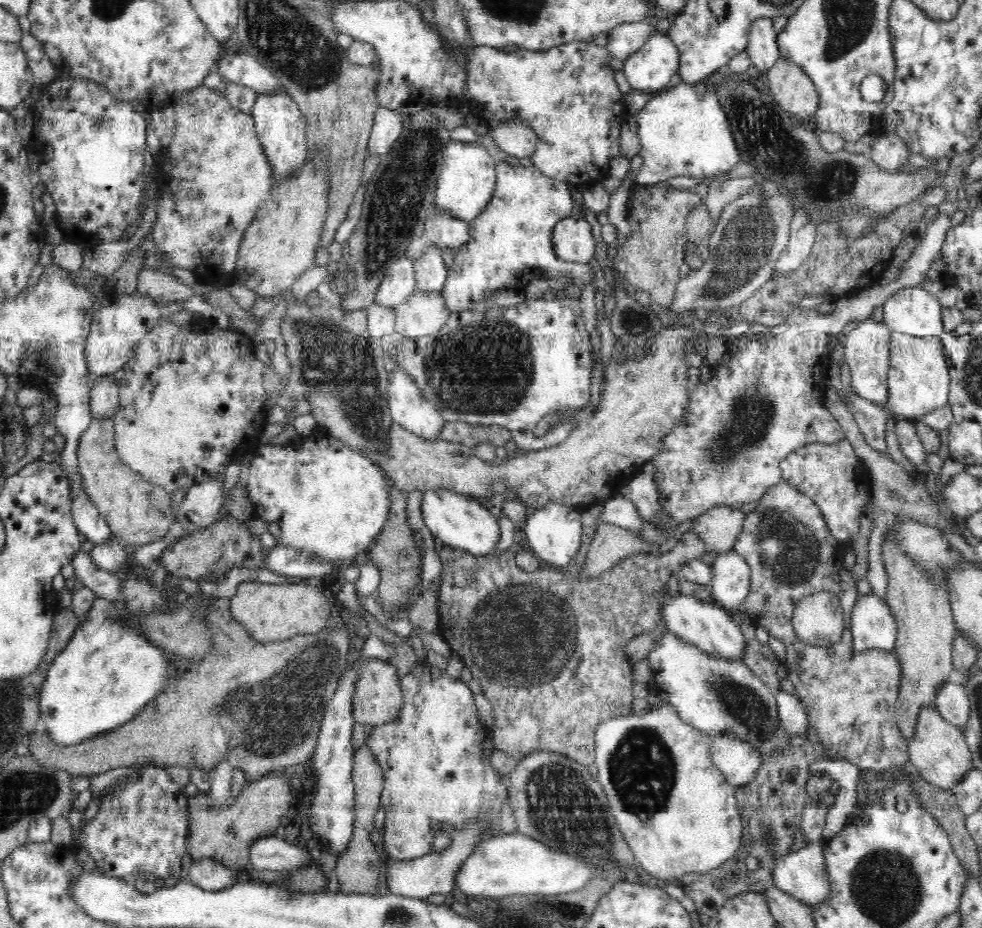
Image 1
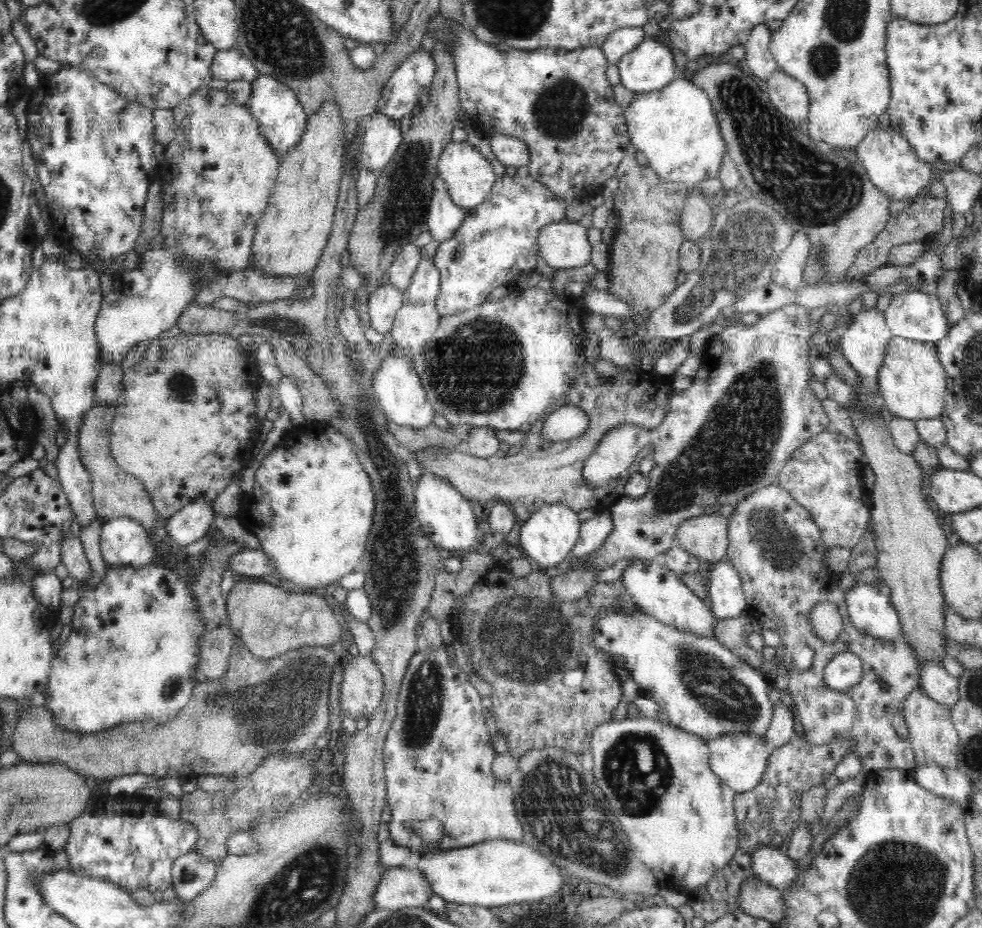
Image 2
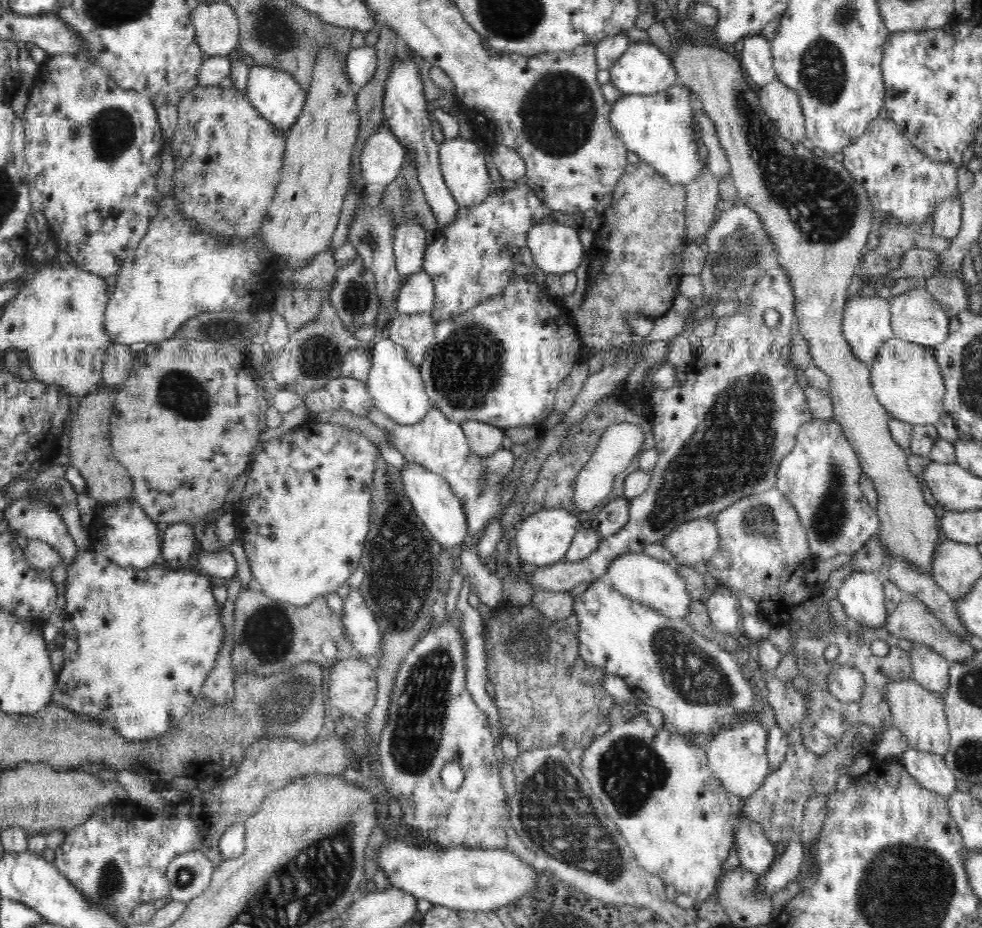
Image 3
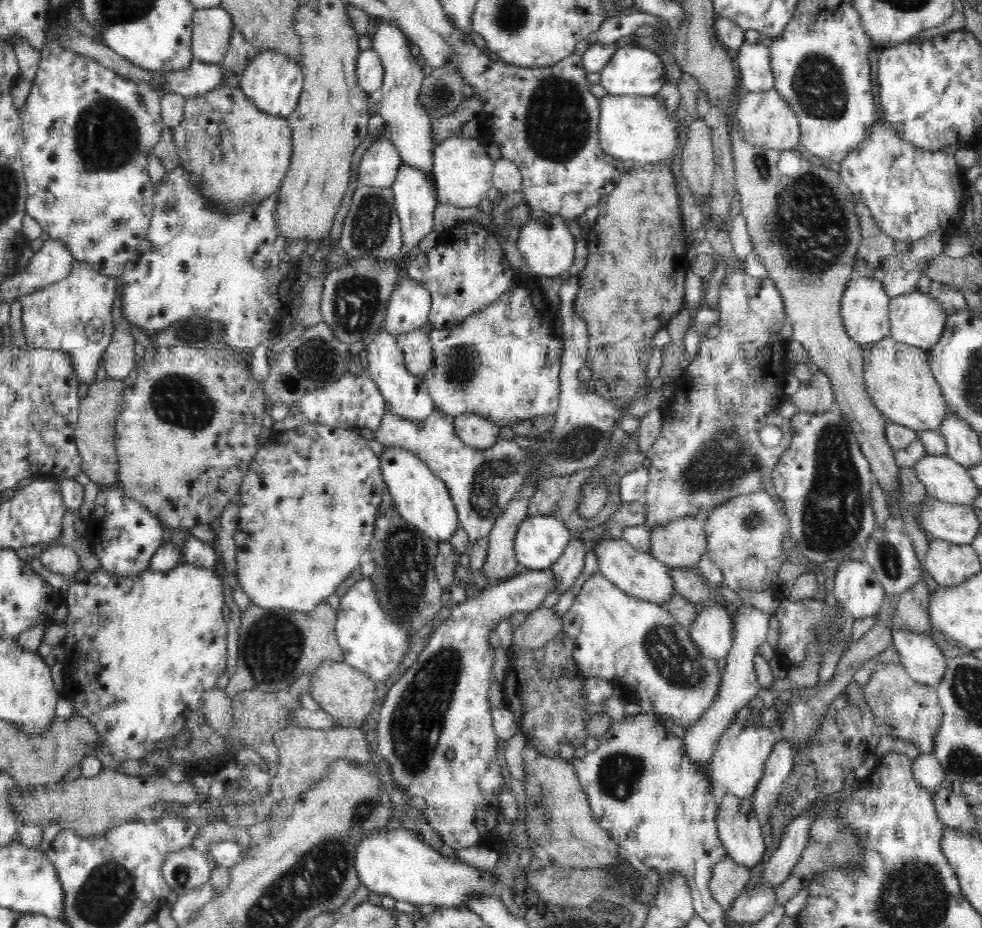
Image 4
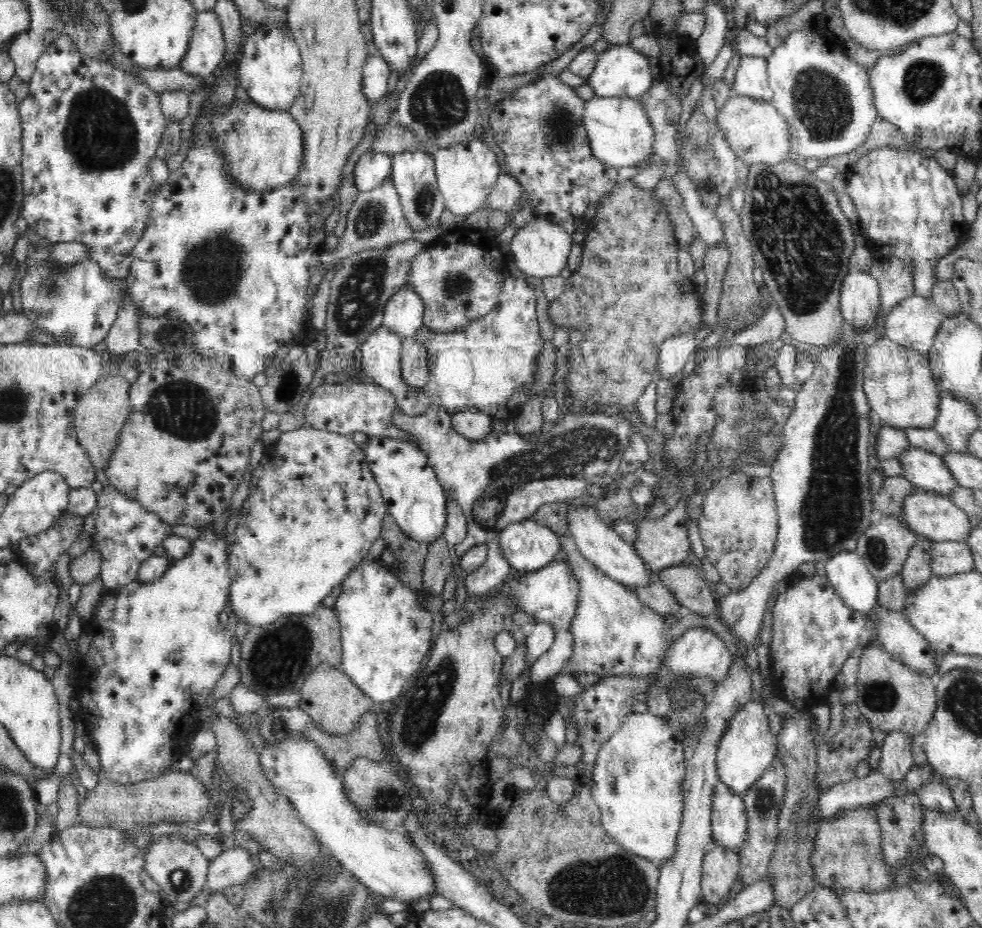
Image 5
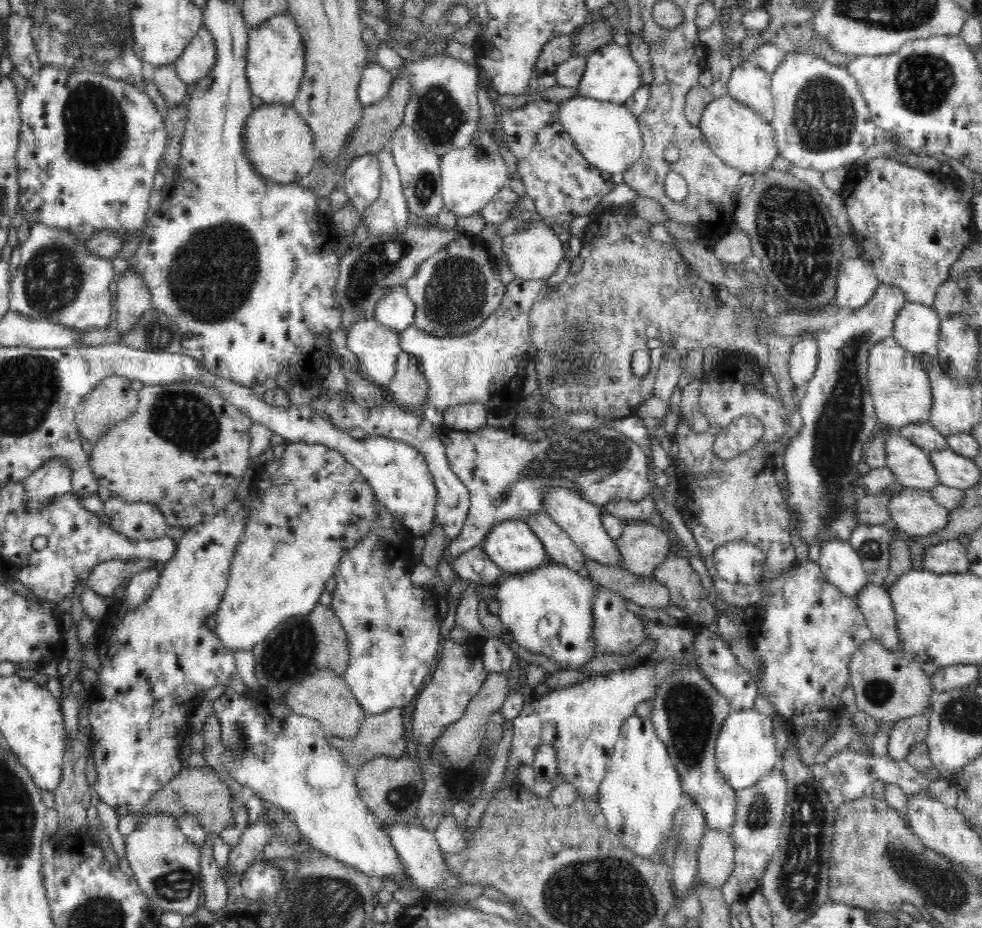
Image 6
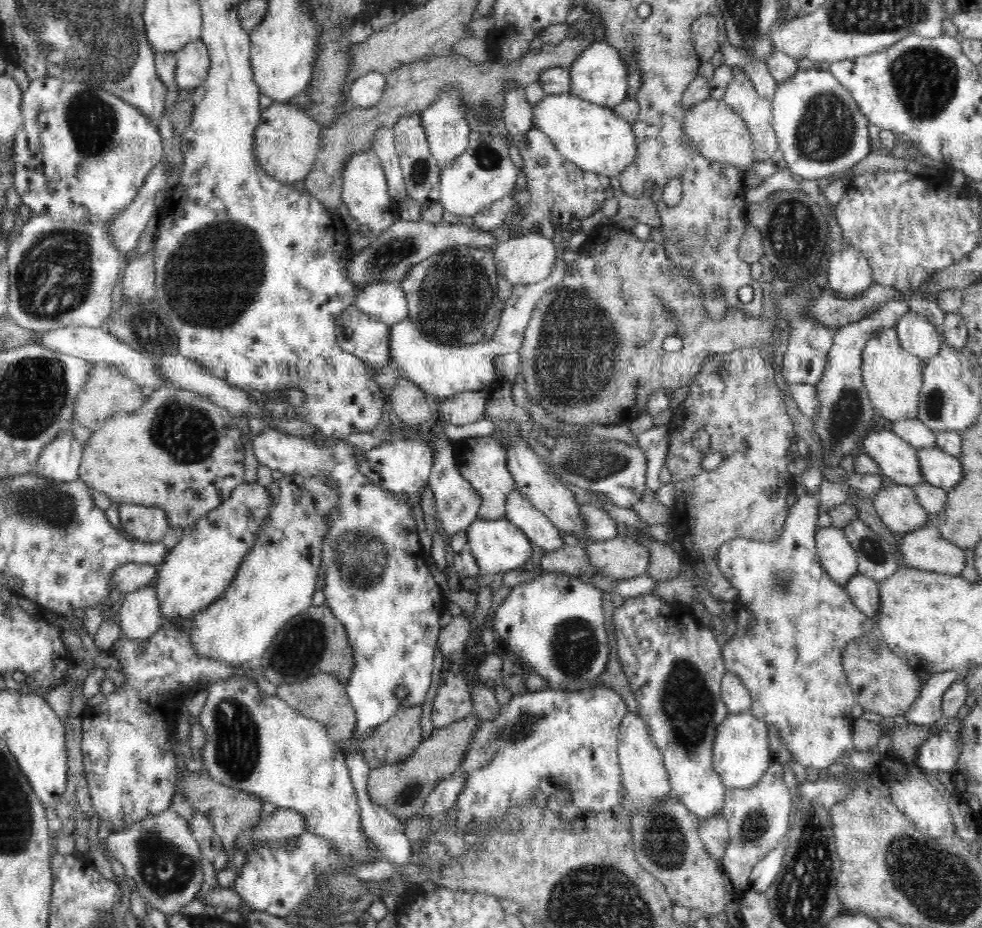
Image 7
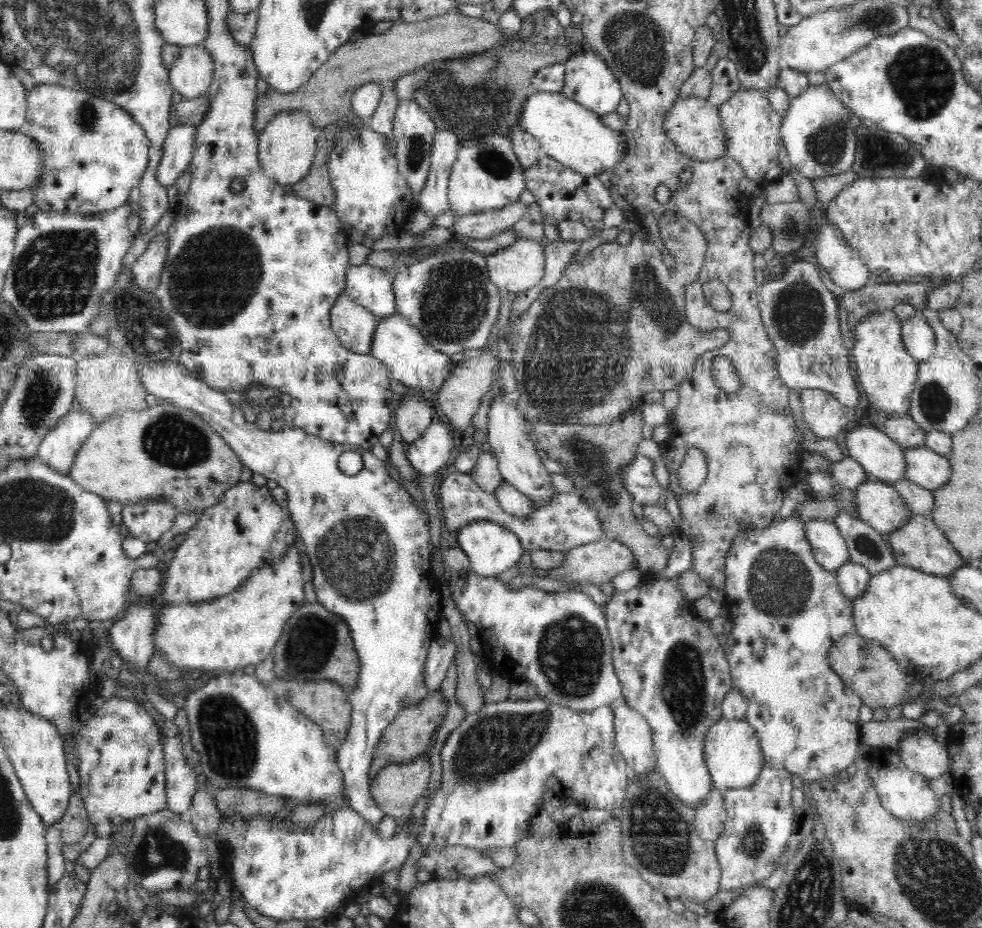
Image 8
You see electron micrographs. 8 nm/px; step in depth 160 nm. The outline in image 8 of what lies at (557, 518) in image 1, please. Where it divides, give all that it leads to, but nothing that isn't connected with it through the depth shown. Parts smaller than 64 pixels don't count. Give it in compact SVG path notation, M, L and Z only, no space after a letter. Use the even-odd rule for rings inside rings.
M480 520L472 522L457 531L456 545L461 549L470 560L470 571L476 575L493 577L516 566L519 562L524 549L520 539L506 528L497 523Z

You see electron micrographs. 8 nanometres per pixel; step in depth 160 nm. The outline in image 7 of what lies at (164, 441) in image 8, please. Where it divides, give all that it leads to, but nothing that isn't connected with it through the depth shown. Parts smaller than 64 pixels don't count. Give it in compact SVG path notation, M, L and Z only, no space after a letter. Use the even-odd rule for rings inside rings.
M160 388L155 390L145 398L142 406L132 412L114 413L108 417L99 429L96 429L83 445L83 455L81 456L79 479L85 482L90 489L106 494L110 499L118 500L125 504L147 505L164 510L169 525L171 527L190 527L200 518L215 510L223 504L237 487L245 483L244 480L244 443L242 443L242 432L237 425L237 419L232 417L226 408L217 405L209 400L206 395L200 395L194 391L171 388Z

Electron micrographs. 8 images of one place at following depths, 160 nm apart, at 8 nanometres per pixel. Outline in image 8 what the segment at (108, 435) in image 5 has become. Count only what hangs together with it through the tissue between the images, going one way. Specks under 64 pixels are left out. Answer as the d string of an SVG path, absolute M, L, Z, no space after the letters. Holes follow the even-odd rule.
M105 352L101 355L76 358L76 361L75 407L90 413L97 423L101 423L116 412L141 411L147 408L148 392L140 379L140 369L133 360L121 353Z

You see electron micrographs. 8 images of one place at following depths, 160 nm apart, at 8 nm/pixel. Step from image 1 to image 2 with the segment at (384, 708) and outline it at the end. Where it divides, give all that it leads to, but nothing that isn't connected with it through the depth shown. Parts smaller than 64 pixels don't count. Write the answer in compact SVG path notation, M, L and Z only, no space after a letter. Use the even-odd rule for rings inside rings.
M356 655L344 668L339 705L342 713L358 721L369 719L382 700L384 679L370 656Z

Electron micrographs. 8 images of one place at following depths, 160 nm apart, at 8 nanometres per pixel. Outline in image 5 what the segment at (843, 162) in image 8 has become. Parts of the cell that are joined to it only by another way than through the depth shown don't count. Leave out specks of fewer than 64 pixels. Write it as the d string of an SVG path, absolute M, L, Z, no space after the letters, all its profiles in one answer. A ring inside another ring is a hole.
M819 13L808 29L790 34L790 37L774 49L767 59L768 83L773 93L770 101L786 119L791 134L790 149L792 153L798 155L801 162L808 159L828 162L830 159L863 147L877 118L866 68L851 59L841 46L832 48L828 45L822 39L822 32L826 30L824 14Z

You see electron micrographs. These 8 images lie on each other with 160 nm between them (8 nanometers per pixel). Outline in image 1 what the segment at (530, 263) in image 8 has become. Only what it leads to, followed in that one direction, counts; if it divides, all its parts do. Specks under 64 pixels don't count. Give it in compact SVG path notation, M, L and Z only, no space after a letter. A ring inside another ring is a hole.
M572 214L559 220L551 237L555 255L560 260L580 264L594 261L596 241L586 219Z

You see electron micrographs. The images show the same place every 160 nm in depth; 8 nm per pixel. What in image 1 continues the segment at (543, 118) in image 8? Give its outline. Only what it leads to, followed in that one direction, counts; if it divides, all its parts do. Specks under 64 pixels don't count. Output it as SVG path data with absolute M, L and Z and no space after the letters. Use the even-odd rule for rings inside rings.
M680 83L673 88L661 90L652 94L645 106L636 112L637 133L640 140L641 152L639 153L644 163L637 173L635 182L641 185L664 183L674 176L702 176L714 177L714 174L723 174L740 161L740 153L736 149L736 140L732 136L728 117L720 106L716 97L715 84L684 84Z

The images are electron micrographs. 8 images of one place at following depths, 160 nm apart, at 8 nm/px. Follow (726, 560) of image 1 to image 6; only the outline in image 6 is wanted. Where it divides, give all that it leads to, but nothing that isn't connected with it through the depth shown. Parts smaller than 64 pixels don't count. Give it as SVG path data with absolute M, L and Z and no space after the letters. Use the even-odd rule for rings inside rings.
M704 626L694 642L694 647L696 647L696 652L694 652L696 667L700 667L704 677L714 685L714 688L724 698L728 699L732 710L754 708L754 702L756 702L756 696L758 696L757 685L752 675L738 663L738 660L730 651L729 642L724 641L720 634L710 632ZM673 658L662 662L650 661L631 670L598 674L572 686L528 699L520 714L513 718L506 771L518 775L520 766L532 766L538 746L547 744L556 751L563 782L575 786L580 798L598 803L598 788L606 777L623 720L635 714L634 708L639 702L655 696L657 686L663 683L674 663Z

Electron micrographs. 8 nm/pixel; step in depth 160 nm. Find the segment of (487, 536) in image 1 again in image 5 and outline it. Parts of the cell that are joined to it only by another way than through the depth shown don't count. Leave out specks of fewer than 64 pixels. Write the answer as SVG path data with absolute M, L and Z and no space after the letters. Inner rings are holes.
M369 437L364 445L363 451L366 462L370 464L372 474L380 486L387 513L392 516L398 527L410 539L418 542L431 543L443 536L446 520L448 520L448 512L446 511L448 497L442 489L432 465L429 464L426 453L412 443L391 438Z

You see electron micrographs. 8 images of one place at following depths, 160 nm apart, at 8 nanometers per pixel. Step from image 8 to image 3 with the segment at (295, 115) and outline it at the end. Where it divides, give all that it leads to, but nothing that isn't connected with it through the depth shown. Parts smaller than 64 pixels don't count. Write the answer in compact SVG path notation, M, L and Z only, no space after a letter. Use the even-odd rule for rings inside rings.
M198 85L192 88L191 92L183 96L183 99L177 104L177 107L179 119L176 130L171 138L170 148L175 164L173 178L175 182L174 194L176 194L176 202L178 202L180 210L186 214L186 218L194 220L198 224L198 228L204 233L208 232L208 234L214 234L214 236L218 237L238 237L238 239L245 239L256 234L262 226L262 222L274 198L275 190L281 177L285 156L286 136L284 136L284 133L280 129L276 129L270 121L258 113L245 91L237 90L233 86L220 88L218 85L214 87L200 87Z

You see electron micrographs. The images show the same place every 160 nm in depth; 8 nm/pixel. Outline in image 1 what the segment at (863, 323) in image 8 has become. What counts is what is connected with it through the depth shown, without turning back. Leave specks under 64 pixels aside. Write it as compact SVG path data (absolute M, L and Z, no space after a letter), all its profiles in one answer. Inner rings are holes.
M891 332L889 348L888 400L884 407L903 420L914 420L946 406L950 375L940 336L916 337Z

